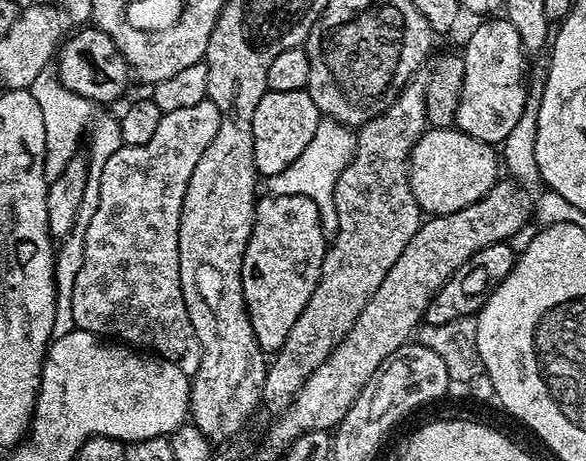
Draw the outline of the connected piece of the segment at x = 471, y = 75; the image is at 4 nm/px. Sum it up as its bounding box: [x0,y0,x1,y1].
[455,16,528,144]

